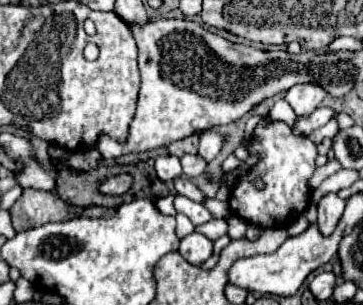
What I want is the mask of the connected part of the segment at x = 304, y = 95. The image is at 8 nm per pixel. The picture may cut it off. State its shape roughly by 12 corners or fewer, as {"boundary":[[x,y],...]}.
{"boundary":[[296,84],[284,96],[298,116],[326,98],[322,86]]}

